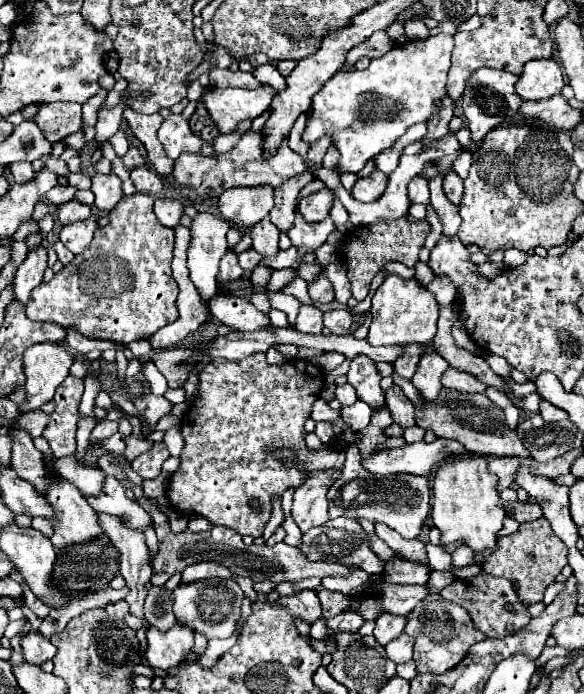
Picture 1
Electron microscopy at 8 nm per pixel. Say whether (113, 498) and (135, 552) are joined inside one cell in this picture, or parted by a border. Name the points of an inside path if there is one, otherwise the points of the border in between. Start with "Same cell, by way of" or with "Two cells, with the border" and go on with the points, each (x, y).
Two cells, with the border (98, 514), (108, 514), (111, 516), (116, 516), (123, 523), (123, 526), (129, 527), (131, 530), (137, 532), (144, 533)

